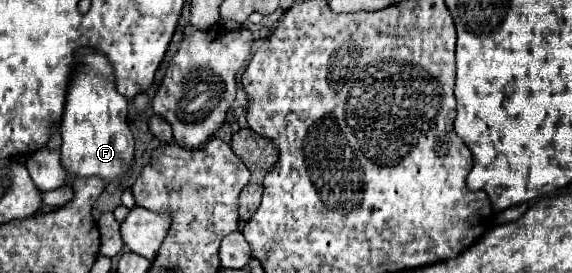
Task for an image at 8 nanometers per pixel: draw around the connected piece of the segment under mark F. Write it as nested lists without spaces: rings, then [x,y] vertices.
[[[85,48],[85,52],[81,52],[81,66],[69,82],[69,96],[65,96],[65,112],[59,128],[63,138],[63,168],[73,178],[99,176],[111,182],[121,178],[133,160],[133,136],[127,126],[129,104],[127,98],[113,88],[113,64],[109,64],[101,52]]]

